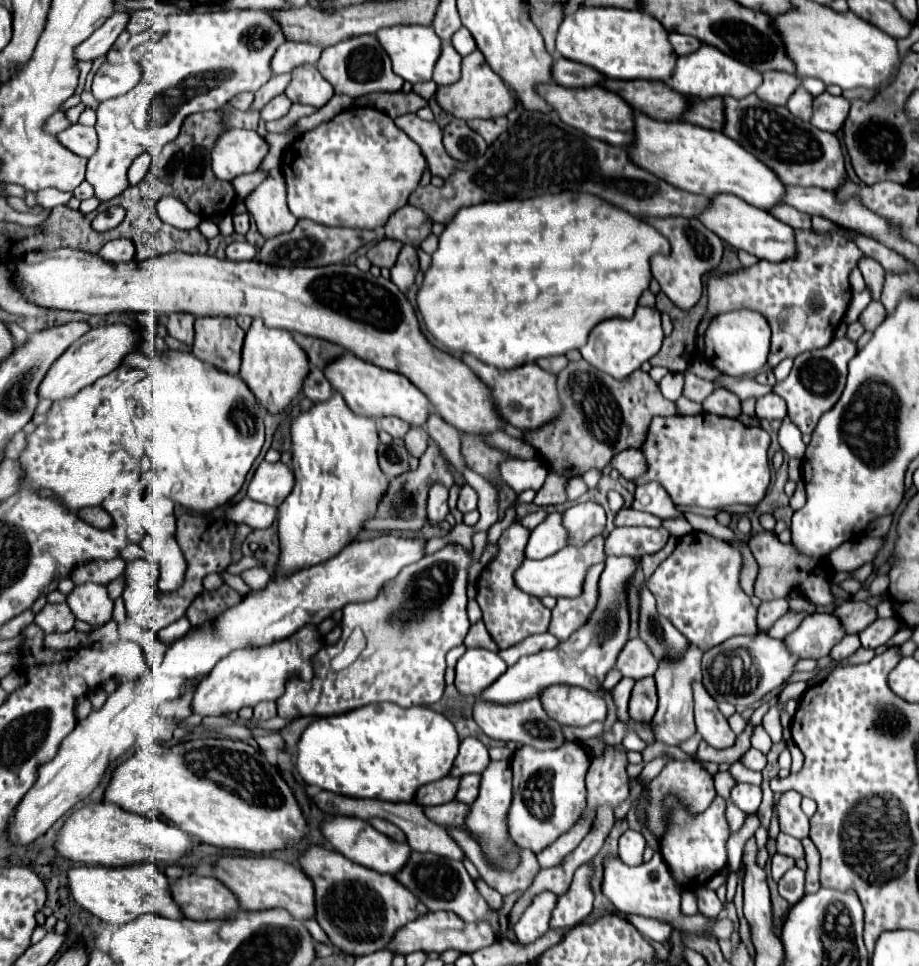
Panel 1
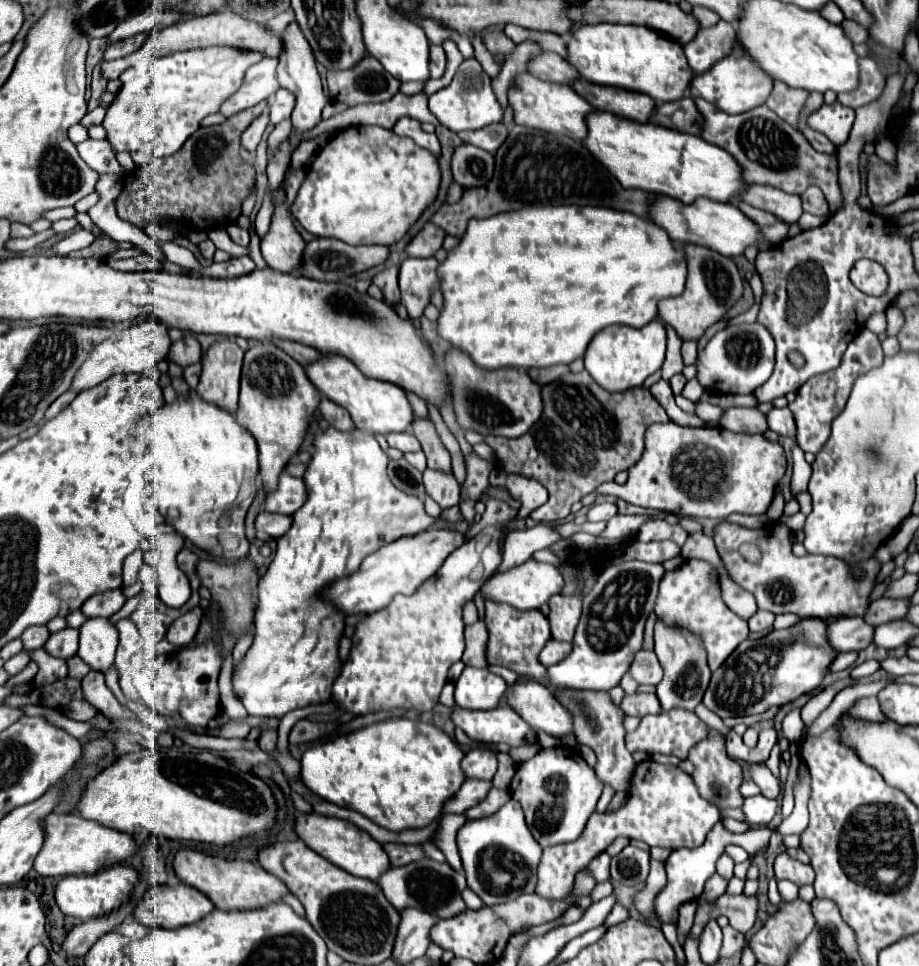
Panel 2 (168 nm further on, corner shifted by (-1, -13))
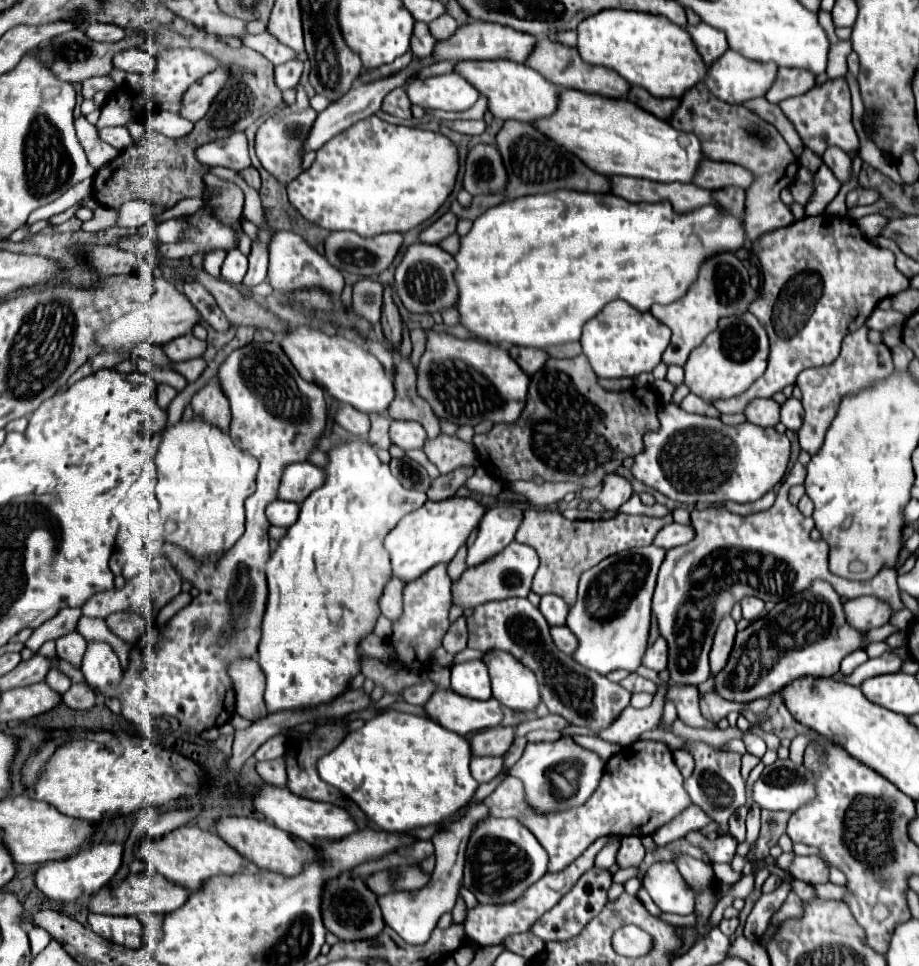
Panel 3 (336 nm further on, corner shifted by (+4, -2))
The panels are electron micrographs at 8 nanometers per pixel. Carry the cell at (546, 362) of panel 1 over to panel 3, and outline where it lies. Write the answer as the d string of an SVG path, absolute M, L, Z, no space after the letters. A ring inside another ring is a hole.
M512 346L508 352L510 352L510 356L518 362L518 366L528 376L532 376L534 372L538 372L544 366L544 362L548 360L548 354L542 352L542 350L538 350L538 348L518 348L518 346Z

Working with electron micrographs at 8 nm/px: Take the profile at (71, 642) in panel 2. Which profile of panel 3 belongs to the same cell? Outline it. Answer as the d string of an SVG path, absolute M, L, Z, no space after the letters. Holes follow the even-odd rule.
M72 632L56 640L56 650L60 660L66 660L74 668L80 668L84 652L86 652L86 640L78 632Z

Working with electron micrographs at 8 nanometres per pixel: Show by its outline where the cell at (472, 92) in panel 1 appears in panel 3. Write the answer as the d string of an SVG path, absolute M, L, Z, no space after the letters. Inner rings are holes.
M454 72L430 78L414 78L406 86L406 92L410 102L422 106L424 110L462 112L474 106L478 100L478 92Z

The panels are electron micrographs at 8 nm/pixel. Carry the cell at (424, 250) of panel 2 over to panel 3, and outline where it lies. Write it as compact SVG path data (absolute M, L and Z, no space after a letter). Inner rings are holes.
M446 212L440 220L436 220L430 228L426 228L420 234L420 240L426 244L438 244L442 242L446 236L456 232L456 224L458 224L458 216L454 212Z

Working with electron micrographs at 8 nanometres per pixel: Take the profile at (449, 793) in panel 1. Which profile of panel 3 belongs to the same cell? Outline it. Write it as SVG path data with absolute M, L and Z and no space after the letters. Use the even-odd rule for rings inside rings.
M472 756L472 776L482 784L490 782L504 770L502 756Z

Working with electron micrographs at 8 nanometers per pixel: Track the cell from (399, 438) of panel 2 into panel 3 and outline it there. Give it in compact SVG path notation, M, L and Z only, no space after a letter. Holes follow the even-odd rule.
M394 420L390 426L390 440L404 450L422 448L426 442L426 430L418 422Z

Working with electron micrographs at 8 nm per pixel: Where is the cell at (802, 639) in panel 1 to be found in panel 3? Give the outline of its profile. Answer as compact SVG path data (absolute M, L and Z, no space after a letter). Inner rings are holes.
M860 596L844 602L846 606L846 620L858 630L870 630L886 624L892 616L892 608L874 596Z

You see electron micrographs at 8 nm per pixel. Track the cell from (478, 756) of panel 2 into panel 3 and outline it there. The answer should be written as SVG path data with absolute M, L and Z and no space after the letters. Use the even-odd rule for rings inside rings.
M496 726L484 732L476 732L470 738L470 746L474 754L494 754L502 756L514 742L516 726Z

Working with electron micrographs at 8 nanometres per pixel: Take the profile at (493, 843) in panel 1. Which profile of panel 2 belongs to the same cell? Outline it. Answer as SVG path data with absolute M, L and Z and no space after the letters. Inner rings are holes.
M509 799L489 817L465 821L465 825L457 831L457 847L467 875L467 885L483 899L485 905L497 905L511 901L513 897L533 893L541 849L531 837L521 805L515 799Z

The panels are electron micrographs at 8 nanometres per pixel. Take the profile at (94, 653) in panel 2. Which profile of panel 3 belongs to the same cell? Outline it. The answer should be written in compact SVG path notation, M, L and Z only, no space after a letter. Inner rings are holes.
M90 642L86 650L86 658L82 662L82 674L90 686L98 690L104 698L116 698L120 680L122 680L122 668L118 662L118 656L114 650L104 642Z

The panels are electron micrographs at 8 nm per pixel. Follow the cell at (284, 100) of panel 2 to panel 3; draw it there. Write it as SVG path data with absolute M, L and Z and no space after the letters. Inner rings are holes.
M290 60L290 62L284 62L276 68L276 84L280 90L298 86L300 76L302 76L302 62L300 60Z

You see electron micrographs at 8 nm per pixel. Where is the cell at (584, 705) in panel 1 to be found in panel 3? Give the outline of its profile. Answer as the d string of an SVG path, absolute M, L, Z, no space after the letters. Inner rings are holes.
M490 650L482 656L492 680L492 696L512 710L532 710L540 702L538 682L512 654Z

